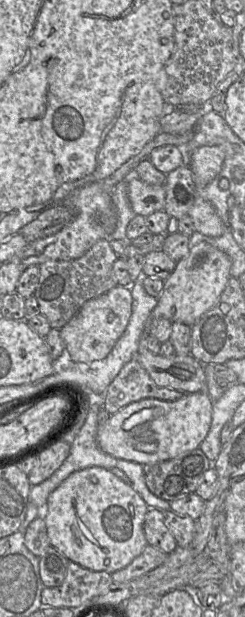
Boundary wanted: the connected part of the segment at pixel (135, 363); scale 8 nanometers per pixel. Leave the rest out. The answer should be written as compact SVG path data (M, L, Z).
M133 358L121 368L107 387L103 407L112 415L144 398L176 401L183 395L180 391L157 386L137 358Z

